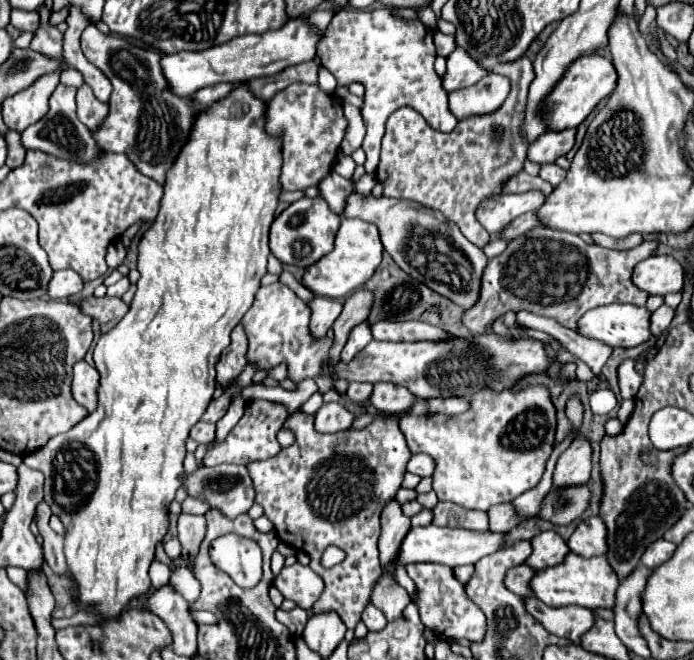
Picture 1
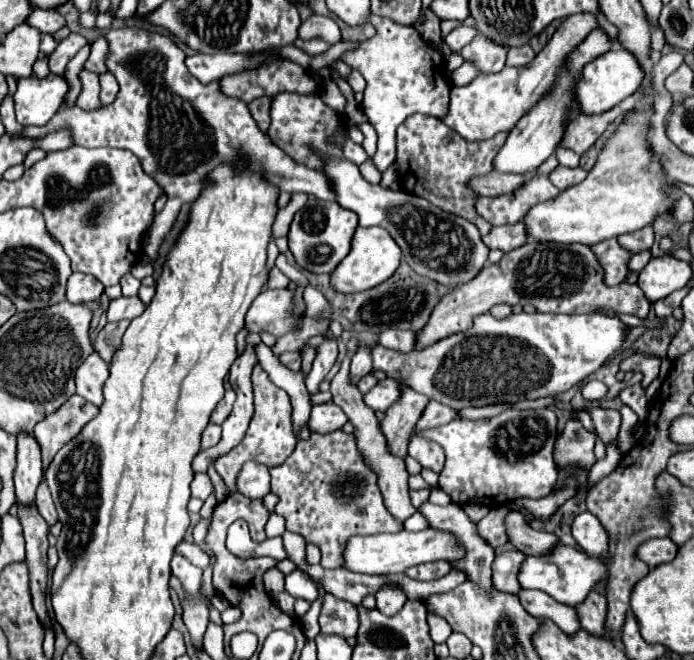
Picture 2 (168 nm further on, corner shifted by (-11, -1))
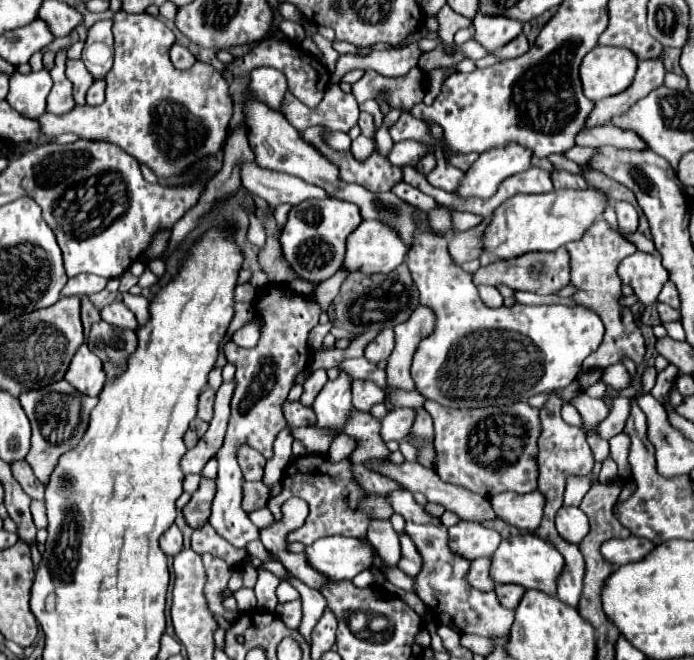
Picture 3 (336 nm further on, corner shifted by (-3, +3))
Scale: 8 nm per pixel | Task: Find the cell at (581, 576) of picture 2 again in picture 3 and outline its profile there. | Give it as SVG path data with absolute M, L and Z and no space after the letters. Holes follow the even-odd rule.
M519 534L505 538L499 548L493 554L491 564L491 576L495 576L495 582L499 584L521 584L529 590L541 590L549 596L557 594L557 578L565 568L565 560L559 554L559 550L549 542L533 534Z

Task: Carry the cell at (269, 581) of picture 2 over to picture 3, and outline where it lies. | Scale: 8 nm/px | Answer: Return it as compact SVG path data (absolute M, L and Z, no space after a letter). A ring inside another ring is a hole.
M257 568L259 572L259 580L255 584L255 594L257 594L257 606L261 610L267 612L275 612L277 606L277 596L275 596L275 588L279 586L279 582L275 580L275 576L265 570L265 568Z

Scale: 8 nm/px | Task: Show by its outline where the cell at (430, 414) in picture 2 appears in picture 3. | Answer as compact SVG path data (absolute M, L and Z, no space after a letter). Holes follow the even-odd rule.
M393 408L393 410L389 410L389 414L381 420L381 438L385 442L403 440L407 436L407 432L411 430L415 418L417 418L415 408Z

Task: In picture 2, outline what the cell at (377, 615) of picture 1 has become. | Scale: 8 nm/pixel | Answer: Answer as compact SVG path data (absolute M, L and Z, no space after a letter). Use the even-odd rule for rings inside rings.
M385 584L383 588L379 588L377 598L377 606L383 614L393 616L399 612L399 608L403 608L403 604L407 602L407 596L403 596L403 588L399 588L399 584Z

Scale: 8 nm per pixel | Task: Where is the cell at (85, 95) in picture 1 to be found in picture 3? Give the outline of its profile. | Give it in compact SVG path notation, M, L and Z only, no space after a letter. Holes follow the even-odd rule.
M67 60L67 78L73 82L73 98L77 104L85 104L85 94L93 84L93 76L85 68L83 60Z

